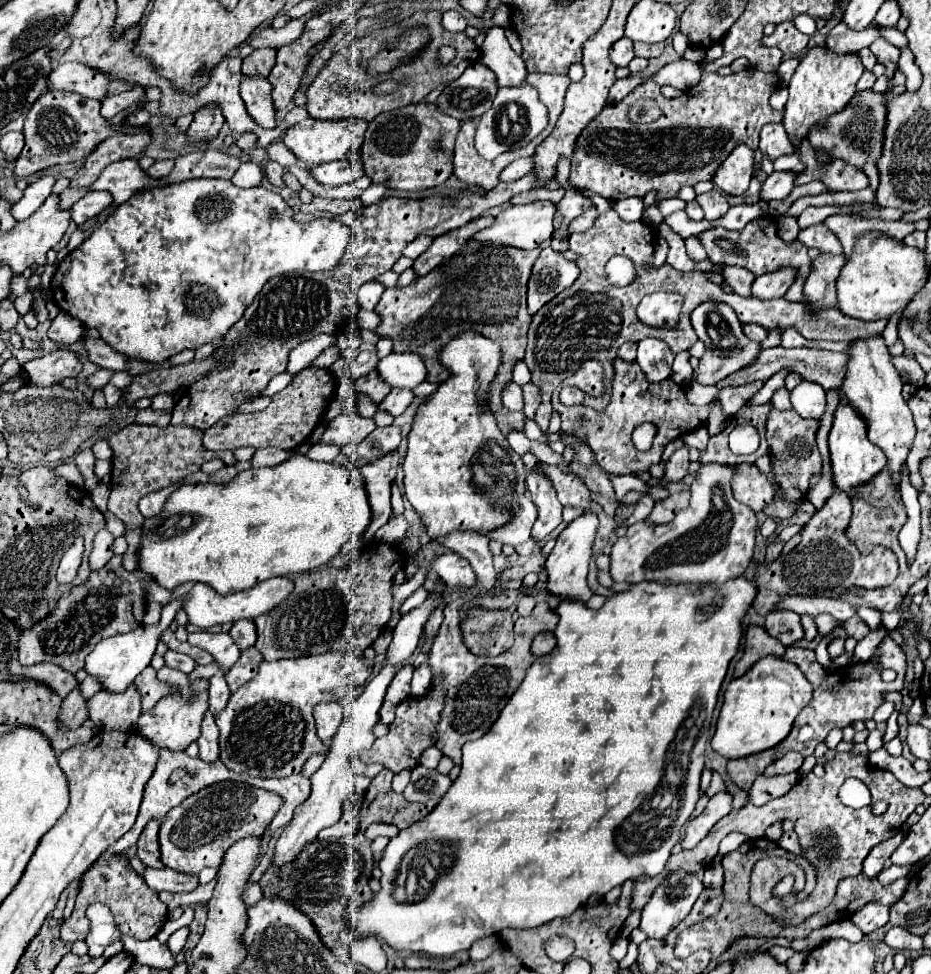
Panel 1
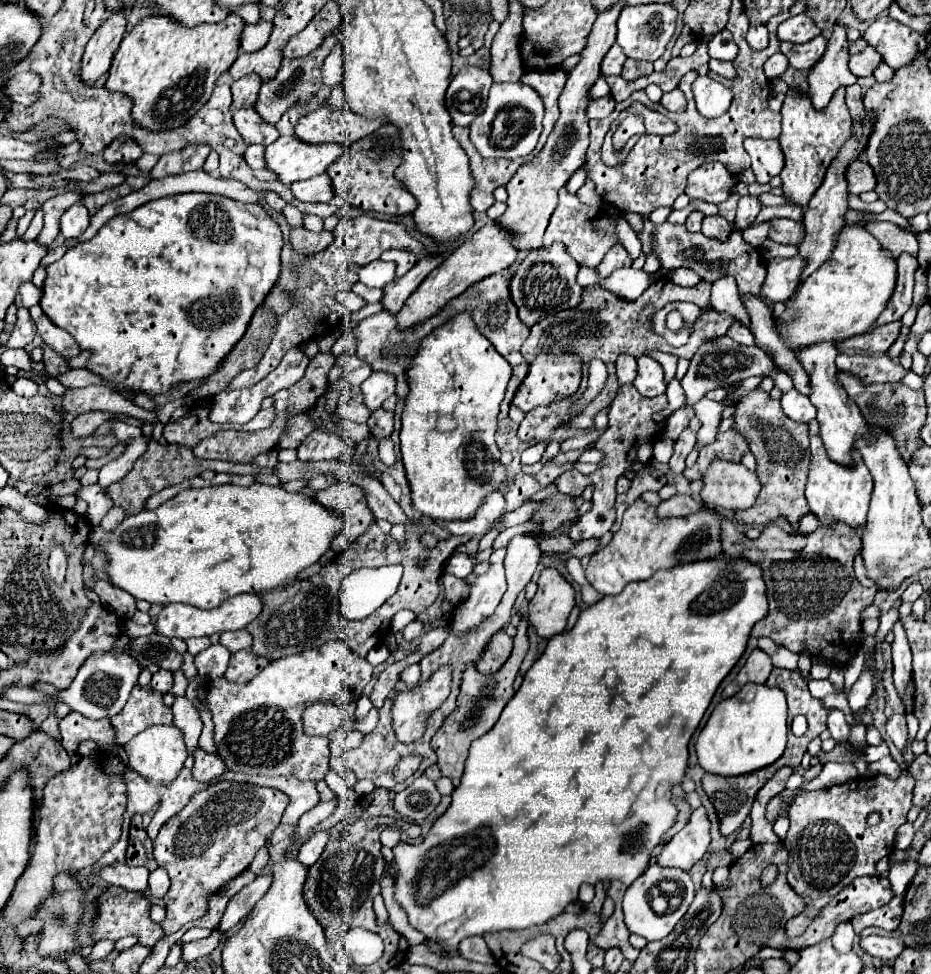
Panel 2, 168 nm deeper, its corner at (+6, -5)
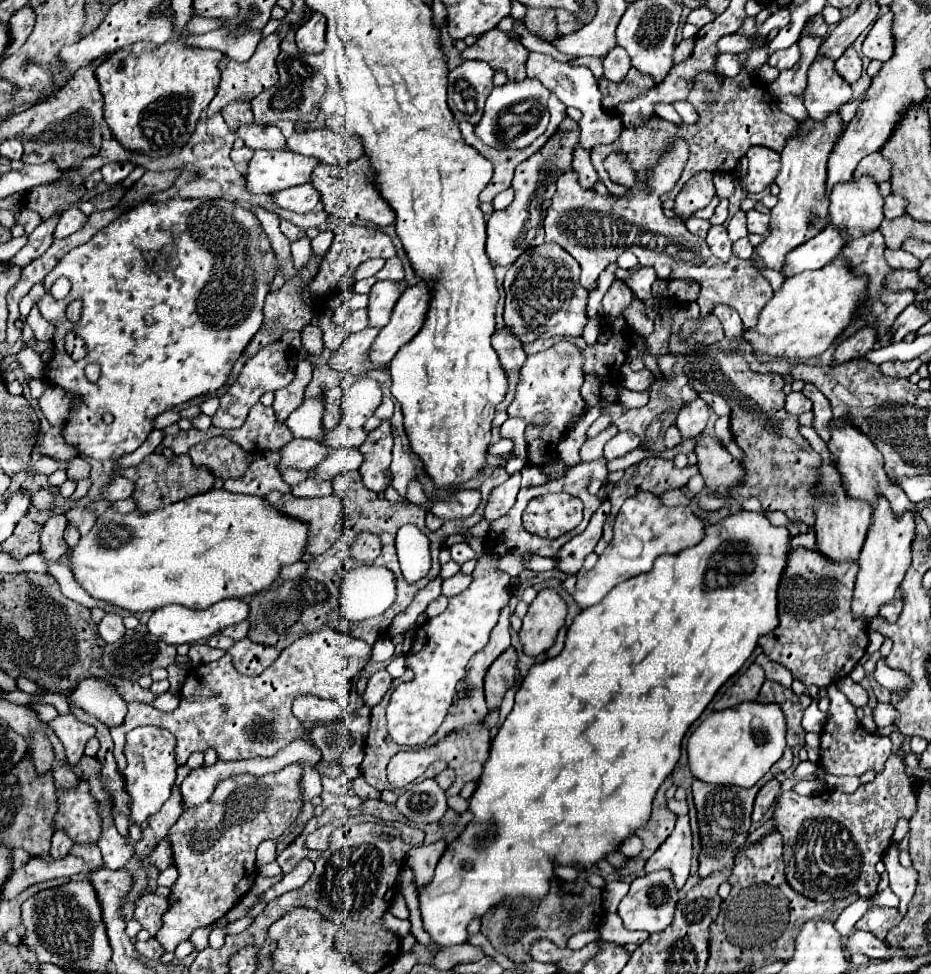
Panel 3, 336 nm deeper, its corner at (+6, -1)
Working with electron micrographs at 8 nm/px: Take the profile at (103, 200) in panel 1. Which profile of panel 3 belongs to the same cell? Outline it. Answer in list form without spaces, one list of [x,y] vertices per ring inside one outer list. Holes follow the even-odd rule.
[[[70,206],[64,214],[60,214],[60,220],[58,220],[58,226],[56,226],[56,238],[66,238],[70,234],[74,234],[76,230],[80,230],[84,226],[84,222],[88,220],[86,214],[80,212],[80,208],[76,206]]]

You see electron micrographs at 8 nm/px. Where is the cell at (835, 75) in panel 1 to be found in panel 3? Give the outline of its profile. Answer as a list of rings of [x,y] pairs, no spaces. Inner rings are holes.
[[[836,112],[830,114],[824,122],[812,122],[810,118],[798,122],[796,134],[788,138],[788,146],[784,146],[782,150],[782,168],[776,178],[776,184],[780,186],[778,204],[770,212],[772,234],[760,246],[756,246],[756,252],[766,266],[780,270],[784,266],[784,256],[788,250],[804,244],[828,226],[828,198],[824,196],[826,160],[840,132],[842,116]]]

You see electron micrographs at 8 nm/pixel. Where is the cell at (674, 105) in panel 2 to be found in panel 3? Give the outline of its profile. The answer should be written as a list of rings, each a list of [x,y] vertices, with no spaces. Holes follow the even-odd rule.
[[[674,102],[672,106],[676,108],[676,112],[680,114],[680,118],[682,118],[686,124],[694,124],[694,122],[698,120],[698,114],[696,114],[696,110],[694,110],[690,104],[678,104],[678,102]]]

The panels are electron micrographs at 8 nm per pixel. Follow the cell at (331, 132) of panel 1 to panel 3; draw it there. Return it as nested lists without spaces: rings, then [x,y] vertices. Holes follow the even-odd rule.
[[[256,150],[248,164],[246,184],[254,194],[276,194],[284,188],[310,182],[312,170],[318,166],[314,158],[284,150]]]

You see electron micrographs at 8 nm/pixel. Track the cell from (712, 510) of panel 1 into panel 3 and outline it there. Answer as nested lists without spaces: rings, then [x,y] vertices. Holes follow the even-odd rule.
[[[638,492],[622,504],[614,522],[614,538],[604,550],[604,554],[600,554],[596,566],[592,570],[580,570],[576,574],[578,582],[574,600],[582,608],[598,604],[616,584],[650,572],[652,562],[660,554],[678,554],[686,548],[692,548],[702,542],[704,534],[706,524],[688,506],[668,508],[652,492]]]

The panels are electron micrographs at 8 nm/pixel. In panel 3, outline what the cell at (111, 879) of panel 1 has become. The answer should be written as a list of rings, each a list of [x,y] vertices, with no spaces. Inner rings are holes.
[[[144,894],[134,904],[134,920],[142,924],[144,930],[150,932],[150,936],[156,936],[160,930],[162,914],[168,908],[168,898],[160,898],[158,894]]]

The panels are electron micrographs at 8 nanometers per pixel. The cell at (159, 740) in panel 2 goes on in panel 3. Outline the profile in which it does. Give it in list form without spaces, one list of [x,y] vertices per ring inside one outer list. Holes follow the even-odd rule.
[[[140,726],[128,732],[126,736],[126,748],[124,748],[128,766],[122,772],[126,778],[126,788],[132,796],[130,804],[130,820],[140,824],[148,820],[154,812],[160,810],[160,806],[168,800],[170,790],[176,780],[176,736],[164,728],[154,726]]]

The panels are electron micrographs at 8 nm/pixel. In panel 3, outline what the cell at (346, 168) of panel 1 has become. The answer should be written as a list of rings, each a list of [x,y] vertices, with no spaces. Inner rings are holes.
[[[308,182],[304,186],[294,186],[276,192],[274,200],[280,208],[294,212],[310,212],[316,208],[316,204],[320,204],[320,194],[316,194],[316,188],[312,186],[312,182]]]

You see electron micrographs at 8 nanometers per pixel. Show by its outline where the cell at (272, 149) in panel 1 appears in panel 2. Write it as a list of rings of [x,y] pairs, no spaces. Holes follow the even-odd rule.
[[[248,146],[244,152],[244,160],[248,166],[254,166],[252,170],[264,168],[264,148],[262,146]]]

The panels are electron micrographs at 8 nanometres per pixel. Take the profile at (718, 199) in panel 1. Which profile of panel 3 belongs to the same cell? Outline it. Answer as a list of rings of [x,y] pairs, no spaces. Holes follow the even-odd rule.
[[[710,226],[708,230],[708,236],[706,236],[706,242],[712,250],[712,254],[716,258],[720,258],[722,262],[726,262],[732,254],[732,240],[728,238],[728,232],[724,226]]]

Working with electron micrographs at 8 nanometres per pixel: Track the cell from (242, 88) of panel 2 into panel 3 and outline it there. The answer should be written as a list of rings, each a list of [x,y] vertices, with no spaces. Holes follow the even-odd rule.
[[[232,102],[232,106],[226,106],[226,108],[224,108],[224,114],[222,114],[222,116],[224,116],[226,124],[228,124],[232,130],[236,130],[236,128],[242,126],[242,124],[254,122],[250,102]]]

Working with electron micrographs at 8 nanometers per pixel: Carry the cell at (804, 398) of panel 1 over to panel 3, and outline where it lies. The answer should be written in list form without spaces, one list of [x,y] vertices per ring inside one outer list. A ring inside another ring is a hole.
[[[790,392],[790,394],[786,396],[784,408],[786,408],[788,414],[800,416],[800,414],[812,410],[812,402],[808,402],[808,398],[806,398],[802,392]]]

